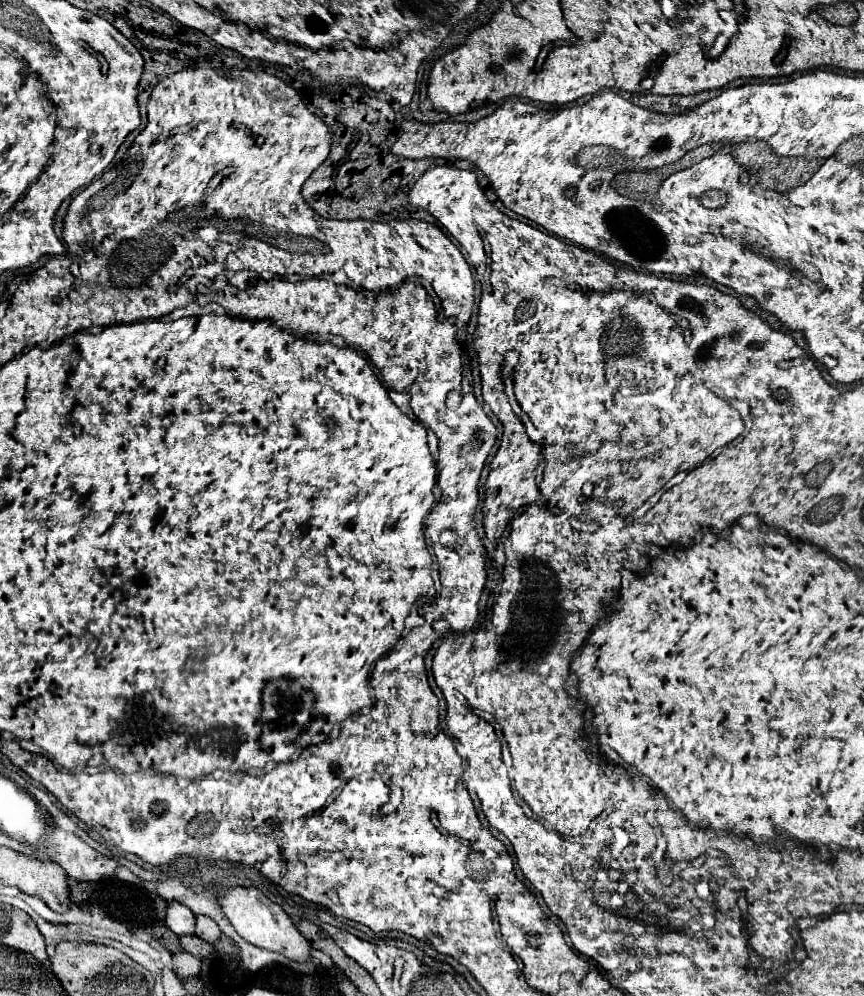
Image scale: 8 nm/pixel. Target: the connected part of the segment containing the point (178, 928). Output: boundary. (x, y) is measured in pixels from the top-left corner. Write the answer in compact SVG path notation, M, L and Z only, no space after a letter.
M169 902L167 906L167 916L165 916L165 924L177 934L195 934L195 916L193 912L179 902Z

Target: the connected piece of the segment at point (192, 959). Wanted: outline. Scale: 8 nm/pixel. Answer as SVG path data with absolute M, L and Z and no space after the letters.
M177 952L173 954L173 964L171 964L173 972L179 976L179 978L187 978L187 976L193 976L193 974L199 974L201 970L201 960L197 956L191 956L189 952Z

